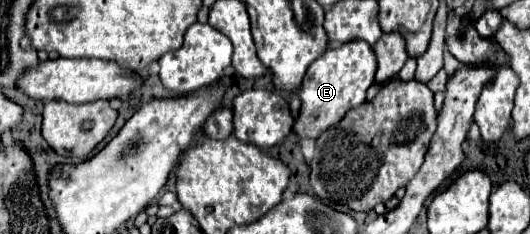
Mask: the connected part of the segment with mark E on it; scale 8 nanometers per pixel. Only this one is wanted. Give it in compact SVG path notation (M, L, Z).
M353 41L345 43L337 49L327 49L317 61L313 61L303 77L303 85L299 89L299 99L301 99L301 109L299 117L293 123L293 133L299 139L317 139L323 131L329 127L337 125L345 113L361 103L365 103L367 89L373 85L375 79L375 53L371 45Z

